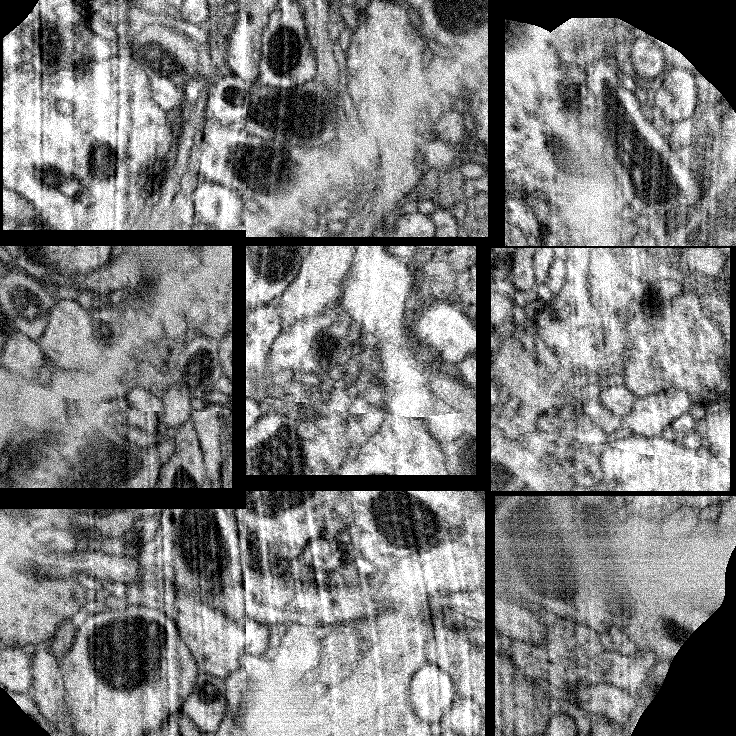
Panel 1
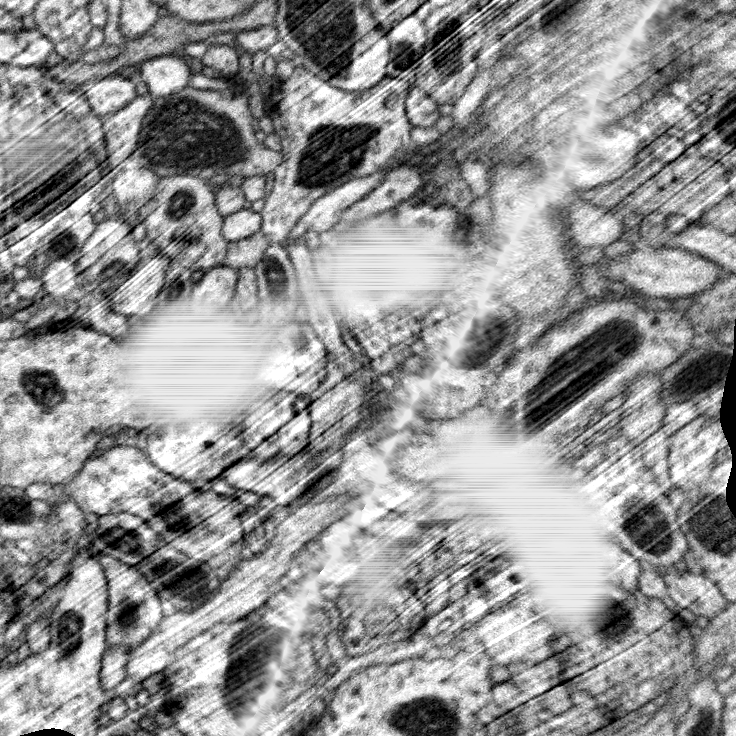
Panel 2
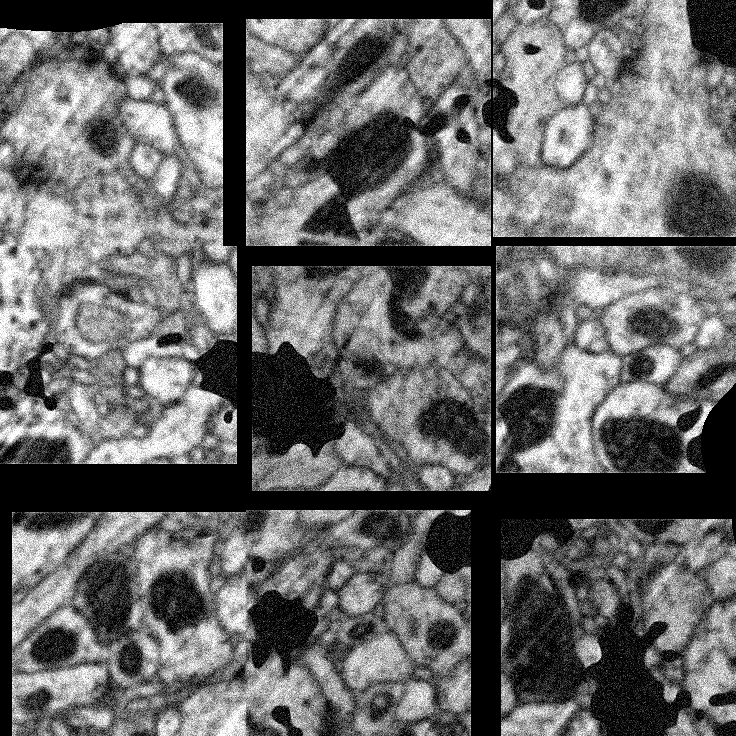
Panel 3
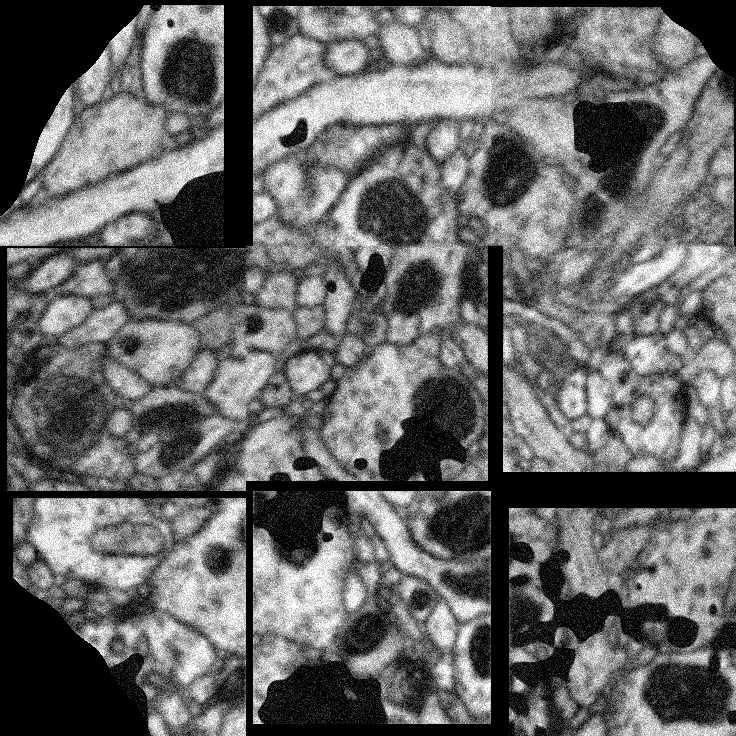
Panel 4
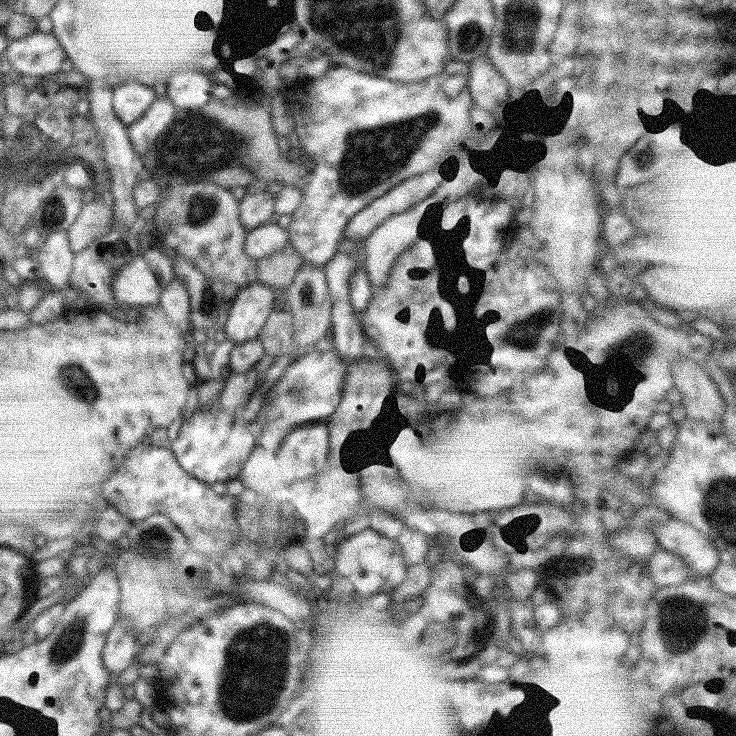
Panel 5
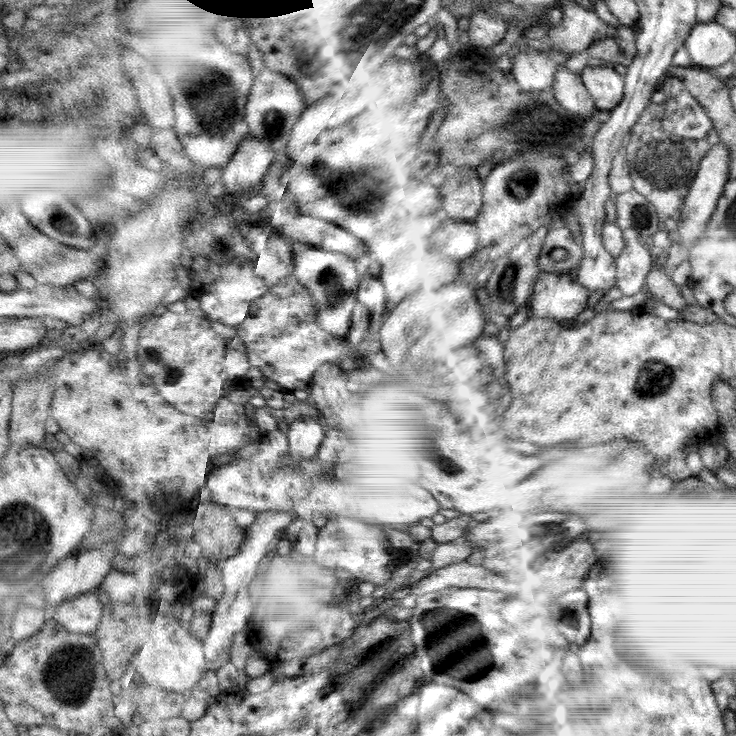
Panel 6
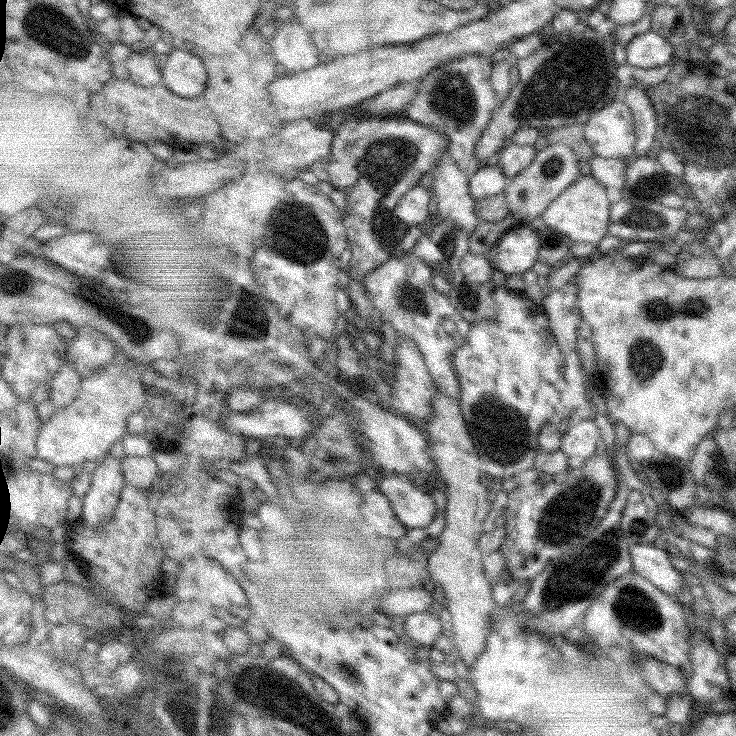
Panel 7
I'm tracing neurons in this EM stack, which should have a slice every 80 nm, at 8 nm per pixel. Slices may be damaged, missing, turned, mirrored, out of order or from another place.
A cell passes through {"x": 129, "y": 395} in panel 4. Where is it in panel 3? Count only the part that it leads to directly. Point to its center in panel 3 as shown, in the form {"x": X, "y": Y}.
{"x": 543, "y": 724}

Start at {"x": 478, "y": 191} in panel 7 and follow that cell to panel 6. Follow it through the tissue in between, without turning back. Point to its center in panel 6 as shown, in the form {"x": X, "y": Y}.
{"x": 461, "y": 239}

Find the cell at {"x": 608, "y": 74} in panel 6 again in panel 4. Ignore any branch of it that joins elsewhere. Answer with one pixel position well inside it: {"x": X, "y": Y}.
{"x": 61, "y": 315}

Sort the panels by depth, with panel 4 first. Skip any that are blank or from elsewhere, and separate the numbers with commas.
4, 7, 1, 3, 2, 5, 6

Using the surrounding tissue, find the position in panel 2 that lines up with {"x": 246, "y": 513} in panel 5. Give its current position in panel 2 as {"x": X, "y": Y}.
{"x": 243, "y": 514}

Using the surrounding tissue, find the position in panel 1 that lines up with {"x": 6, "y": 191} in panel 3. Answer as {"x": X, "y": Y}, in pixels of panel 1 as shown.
{"x": 647, "y": 269}

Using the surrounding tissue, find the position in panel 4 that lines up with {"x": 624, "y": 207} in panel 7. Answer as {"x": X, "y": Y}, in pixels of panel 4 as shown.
{"x": 199, "y": 418}

